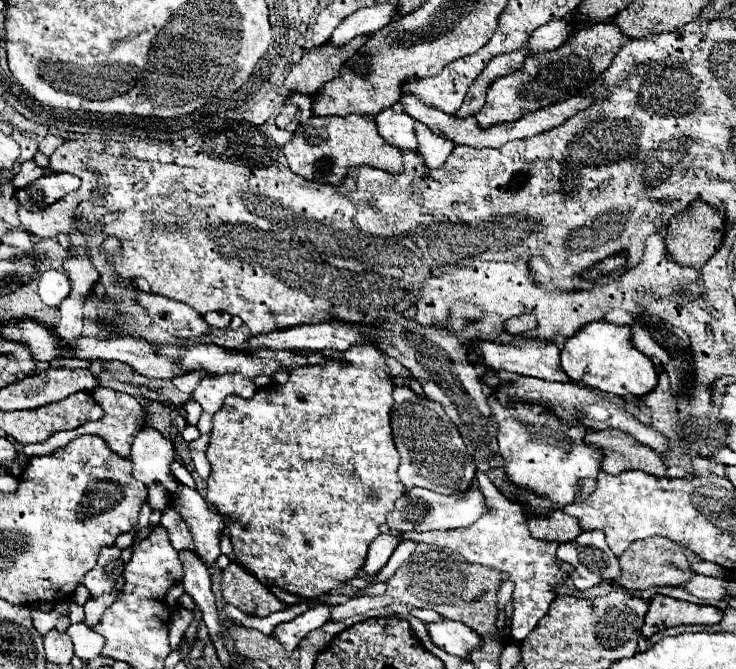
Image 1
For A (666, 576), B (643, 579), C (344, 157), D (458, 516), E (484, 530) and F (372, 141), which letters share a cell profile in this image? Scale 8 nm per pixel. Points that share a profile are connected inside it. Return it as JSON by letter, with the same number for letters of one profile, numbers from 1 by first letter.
{"A":1,"B":1,"C":2,"D":3,"E":4,"F":2}

